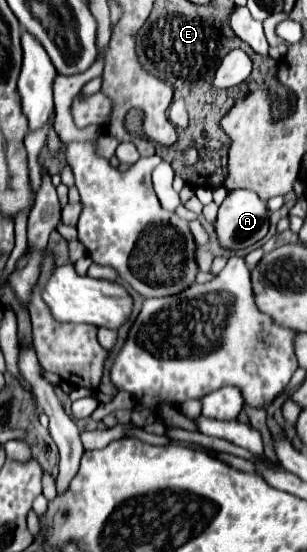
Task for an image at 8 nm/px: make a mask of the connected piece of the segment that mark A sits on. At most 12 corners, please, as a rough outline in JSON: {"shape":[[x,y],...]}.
{"shape":[[250,189],[230,191],[214,221],[222,249],[268,233],[268,209]]}

